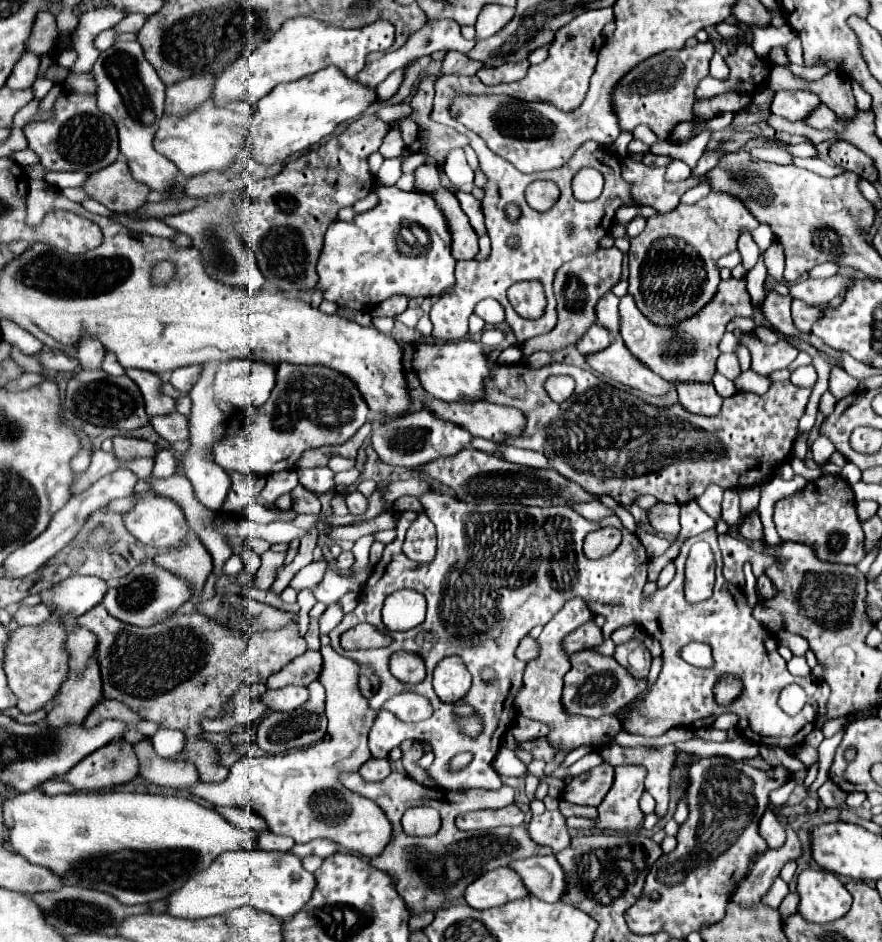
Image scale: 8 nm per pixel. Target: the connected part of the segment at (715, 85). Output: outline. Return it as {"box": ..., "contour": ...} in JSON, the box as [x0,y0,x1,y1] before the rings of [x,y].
{"box":[697,41,769,99],"contour":[[[739,41],[735,53],[725,57],[729,65],[729,77],[725,81],[705,77],[697,87],[697,97],[707,99],[723,93],[739,93],[739,95],[753,95],[763,91],[763,83],[767,83],[769,67],[763,59],[759,59],[747,41]]]}

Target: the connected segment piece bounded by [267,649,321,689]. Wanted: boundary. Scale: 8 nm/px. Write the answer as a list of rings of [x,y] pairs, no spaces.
[[[307,649],[303,655],[295,657],[295,661],[285,665],[279,673],[269,677],[267,687],[269,689],[277,689],[285,685],[307,687],[311,681],[319,677],[319,671],[321,671],[321,653]]]

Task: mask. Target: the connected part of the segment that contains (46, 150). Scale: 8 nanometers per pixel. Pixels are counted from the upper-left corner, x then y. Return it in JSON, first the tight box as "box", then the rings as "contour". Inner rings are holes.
{"box":[23,89,119,175],"contour":[[[61,89],[61,93],[55,99],[53,119],[29,123],[23,127],[23,133],[29,141],[29,149],[33,149],[41,157],[41,165],[47,171],[81,169],[91,175],[115,163],[119,157],[119,137],[117,137],[115,123],[111,121],[111,117],[99,111],[95,95],[73,93],[73,91]]]}

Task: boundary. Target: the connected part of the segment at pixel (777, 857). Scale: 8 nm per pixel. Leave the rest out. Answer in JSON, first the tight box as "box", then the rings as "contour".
{"box":[731,815,801,907],"contour":[[[777,815],[779,821],[785,825],[787,831],[787,841],[783,847],[779,849],[767,849],[767,853],[759,853],[759,857],[755,857],[755,865],[751,865],[751,873],[747,873],[747,877],[743,877],[743,881],[735,887],[735,893],[731,893],[731,901],[743,907],[751,907],[761,903],[763,895],[767,895],[771,883],[779,877],[781,867],[791,861],[797,859],[801,855],[801,843],[799,837],[795,835],[793,827],[789,825],[789,821],[783,815]]]}

